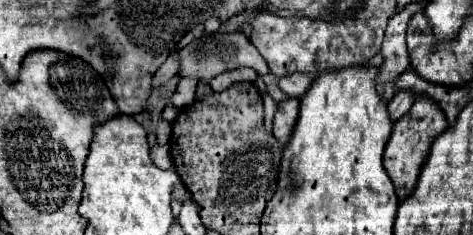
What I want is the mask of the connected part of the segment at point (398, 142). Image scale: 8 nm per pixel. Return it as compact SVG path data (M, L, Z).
M418 95L414 105L410 107L410 111L394 123L394 131L392 131L386 151L384 151L384 169L392 177L392 183L396 187L396 195L400 201L412 193L418 173L420 173L420 167L430 151L432 139L436 135L440 135L446 127L448 127L448 119L446 119L444 111L440 109L440 105L436 101L432 101L426 95Z

